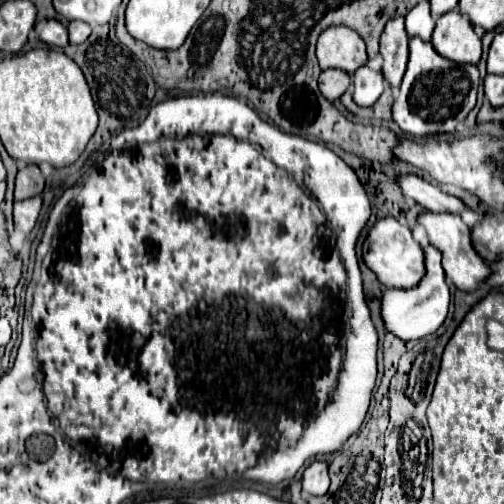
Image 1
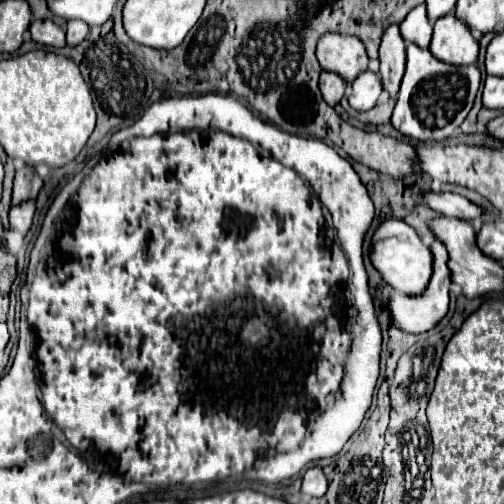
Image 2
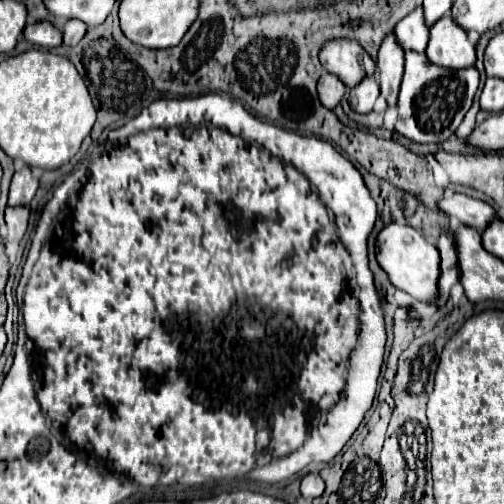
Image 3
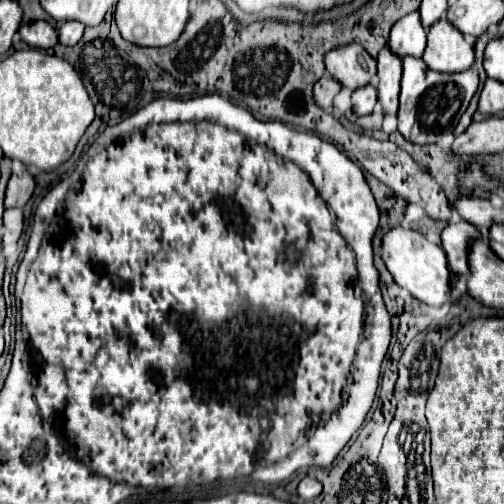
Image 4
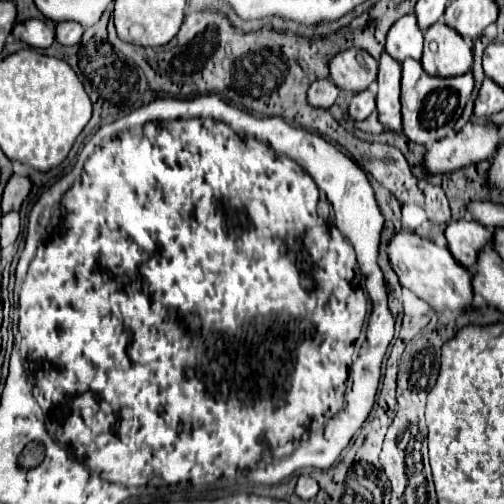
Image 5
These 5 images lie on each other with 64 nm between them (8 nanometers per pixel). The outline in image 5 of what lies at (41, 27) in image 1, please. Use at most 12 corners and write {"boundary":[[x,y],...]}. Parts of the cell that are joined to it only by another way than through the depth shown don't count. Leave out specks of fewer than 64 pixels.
{"boundary":[[42,20],[18,22],[12,36],[32,48],[48,48],[54,30]]}

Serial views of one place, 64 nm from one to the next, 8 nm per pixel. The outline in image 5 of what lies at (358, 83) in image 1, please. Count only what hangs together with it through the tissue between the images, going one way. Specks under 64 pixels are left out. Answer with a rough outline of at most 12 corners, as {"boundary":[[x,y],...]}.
{"boundary":[[370,90],[350,100],[350,118],[366,120],[376,110]]}

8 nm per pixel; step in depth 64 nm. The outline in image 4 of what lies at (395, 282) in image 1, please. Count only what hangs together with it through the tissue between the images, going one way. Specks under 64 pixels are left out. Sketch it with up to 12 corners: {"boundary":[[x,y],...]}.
{"boundary":[[392,228],[382,258],[420,302],[442,306],[456,286],[440,246]]}

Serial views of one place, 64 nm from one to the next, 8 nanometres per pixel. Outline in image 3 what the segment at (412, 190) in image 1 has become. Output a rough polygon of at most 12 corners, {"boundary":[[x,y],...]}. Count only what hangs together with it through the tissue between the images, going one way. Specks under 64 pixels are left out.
{"boundary":[[464,194],[444,196],[440,210],[478,232],[498,212]]}

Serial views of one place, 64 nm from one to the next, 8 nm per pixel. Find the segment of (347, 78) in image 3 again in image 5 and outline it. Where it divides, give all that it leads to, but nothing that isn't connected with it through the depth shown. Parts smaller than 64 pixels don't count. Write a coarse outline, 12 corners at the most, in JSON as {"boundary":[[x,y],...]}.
{"boundary":[[360,48],[336,54],[330,78],[358,94],[378,74],[378,62]]}

